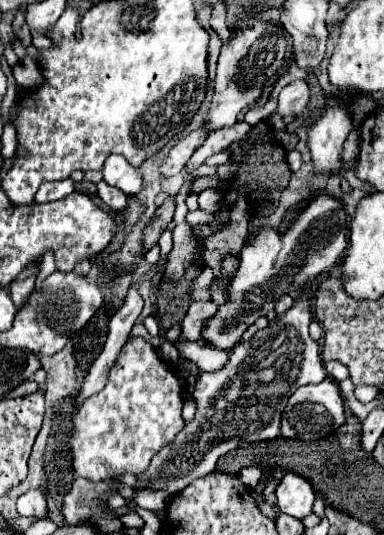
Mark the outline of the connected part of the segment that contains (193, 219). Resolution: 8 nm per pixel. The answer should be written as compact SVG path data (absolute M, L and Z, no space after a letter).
M198 209L194 212L188 212L186 216L186 220L188 224L191 226L199 223L205 223L205 224L211 225L215 220L215 216L201 209Z

